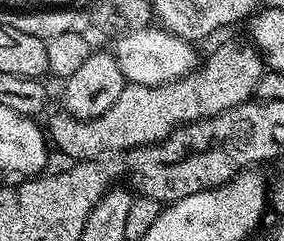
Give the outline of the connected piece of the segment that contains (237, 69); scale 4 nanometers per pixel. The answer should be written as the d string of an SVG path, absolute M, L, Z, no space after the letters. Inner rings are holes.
M248 41L225 42L209 59L202 61L196 70L190 72L174 82L148 86L147 84L135 84L130 82L119 92L119 100L103 112L103 116L94 118L76 118L64 112L58 112L47 125L47 137L54 147L57 146L69 157L69 160L101 160L105 154L120 155L127 150L133 150L136 146L149 146L152 142L162 142L169 137L179 124L186 122L198 122L204 118L210 118L216 114L227 112L239 104L250 101L256 95L259 76L265 74L267 67L257 47Z

